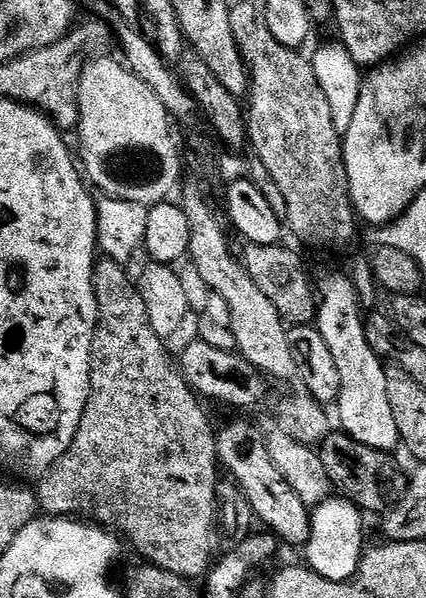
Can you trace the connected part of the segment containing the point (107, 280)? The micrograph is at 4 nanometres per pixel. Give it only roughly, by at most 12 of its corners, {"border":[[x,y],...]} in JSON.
{"border":[[93,268],[89,400],[36,488],[197,581],[214,428],[138,284]]}

